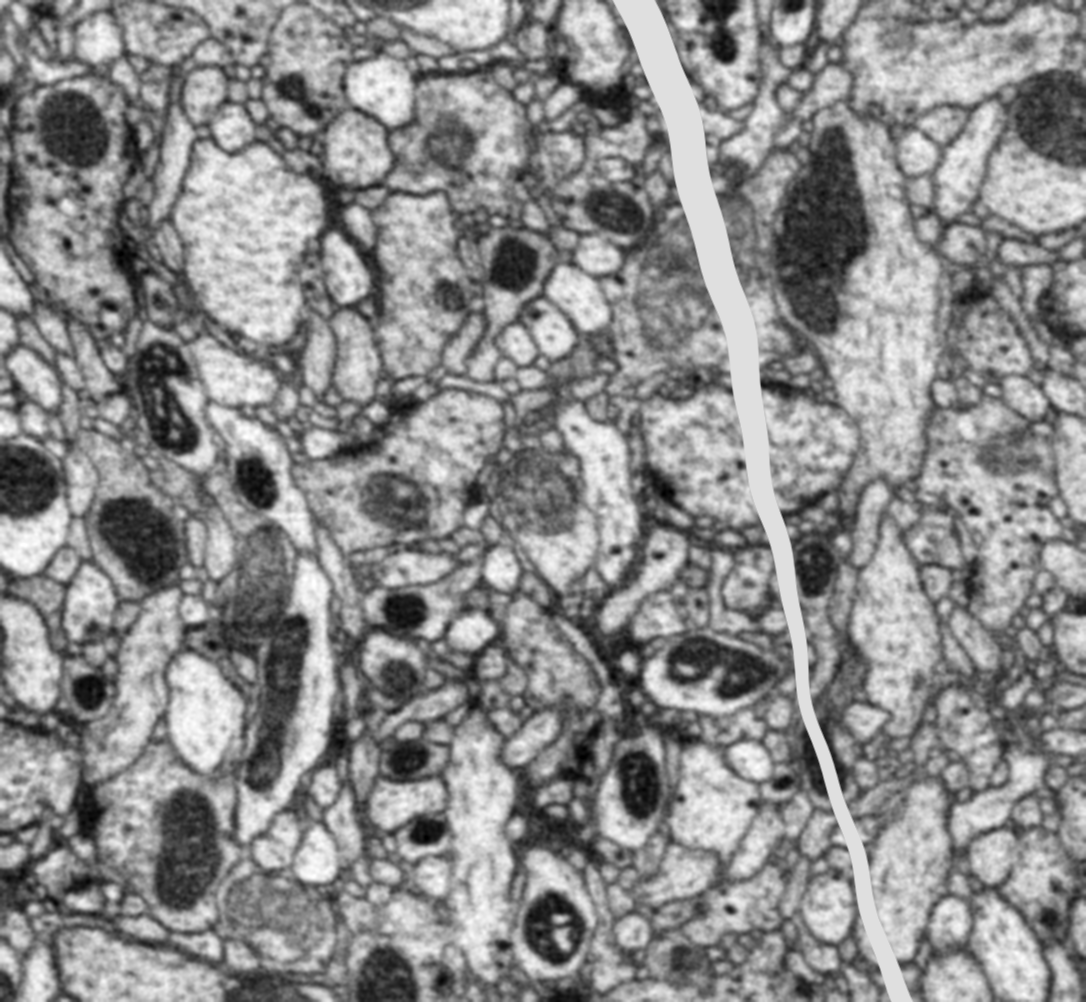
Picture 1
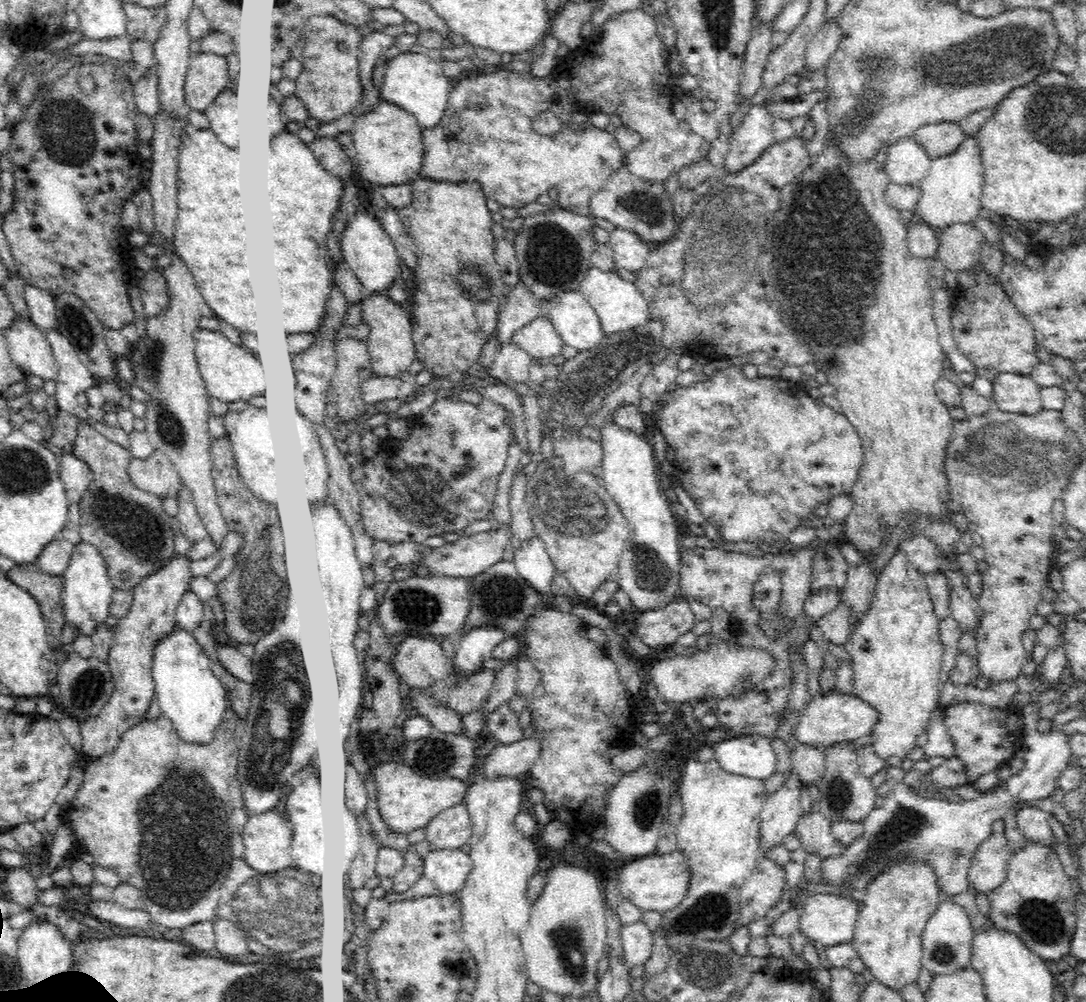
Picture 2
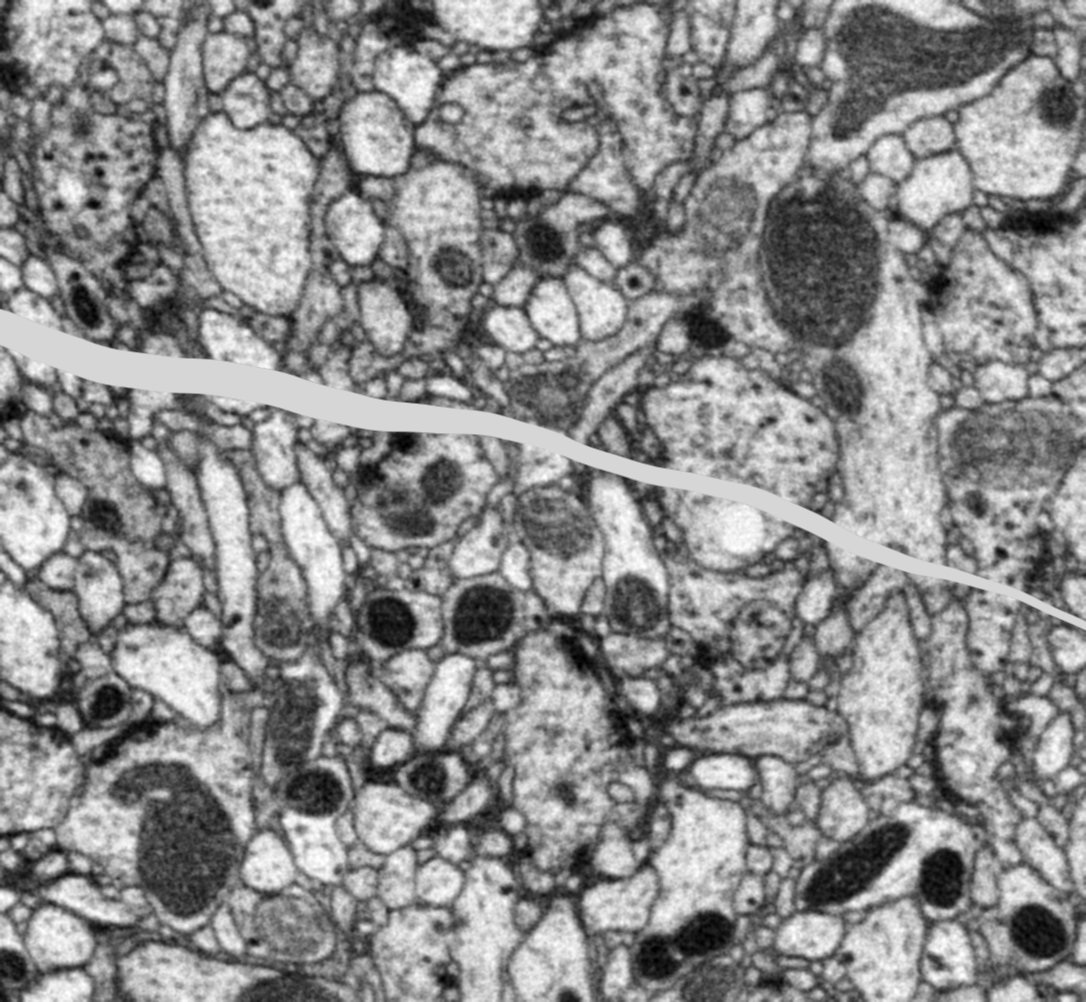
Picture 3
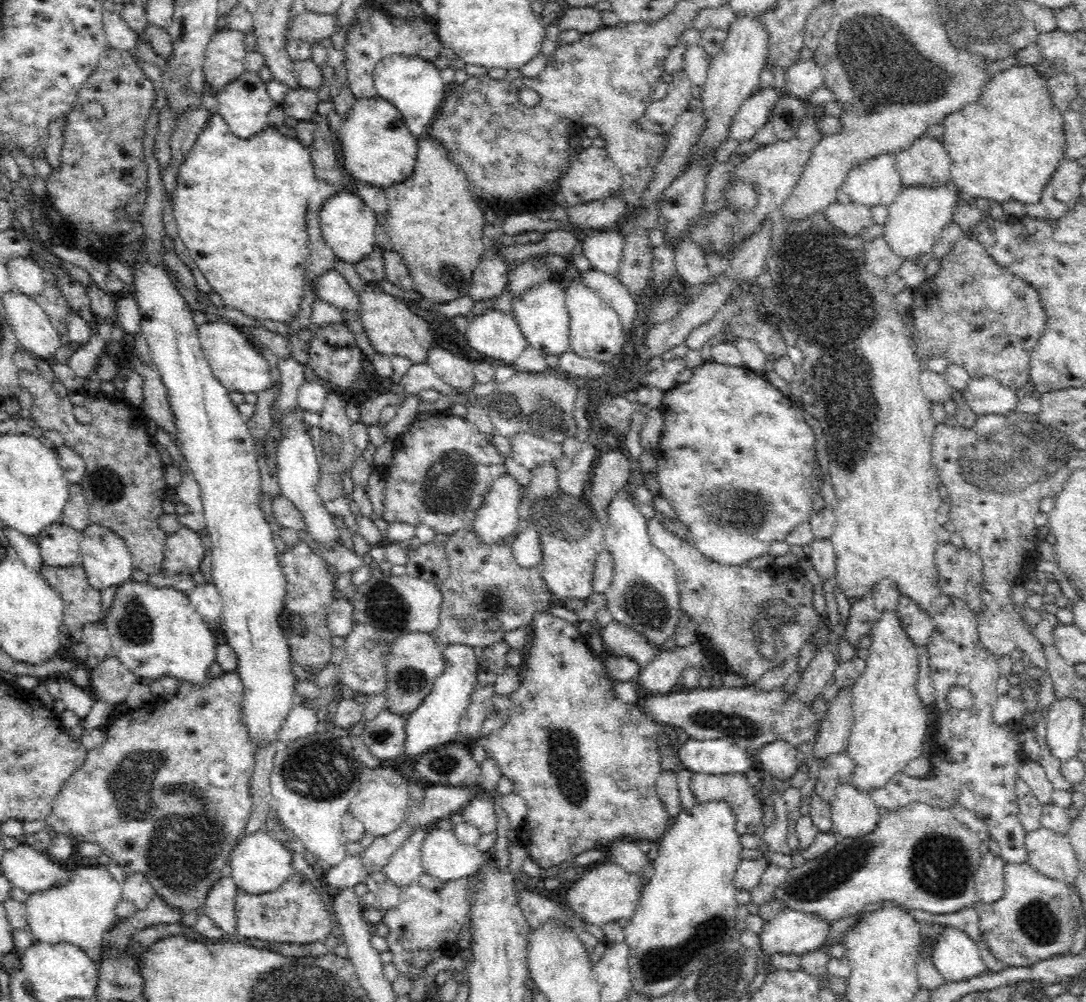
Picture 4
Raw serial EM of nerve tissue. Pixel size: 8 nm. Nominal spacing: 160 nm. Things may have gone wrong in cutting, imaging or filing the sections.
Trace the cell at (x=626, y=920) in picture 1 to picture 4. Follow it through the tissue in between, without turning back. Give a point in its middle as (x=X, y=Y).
(x=612, y=972)

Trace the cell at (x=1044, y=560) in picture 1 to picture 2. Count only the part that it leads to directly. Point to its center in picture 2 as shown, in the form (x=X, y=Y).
(x=1085, y=581)

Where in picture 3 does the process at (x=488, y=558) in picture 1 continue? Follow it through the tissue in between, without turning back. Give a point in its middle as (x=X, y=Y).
(x=514, y=567)

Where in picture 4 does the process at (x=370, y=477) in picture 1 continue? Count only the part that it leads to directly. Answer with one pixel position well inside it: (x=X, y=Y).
(x=446, y=465)

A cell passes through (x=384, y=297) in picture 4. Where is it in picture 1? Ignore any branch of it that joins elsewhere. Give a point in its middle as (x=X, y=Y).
(x=359, y=365)

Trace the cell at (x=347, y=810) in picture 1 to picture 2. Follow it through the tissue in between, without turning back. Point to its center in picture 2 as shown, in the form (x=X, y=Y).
(x=364, y=867)

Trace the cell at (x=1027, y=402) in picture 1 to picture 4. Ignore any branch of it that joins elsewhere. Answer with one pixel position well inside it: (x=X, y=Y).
(x=986, y=396)

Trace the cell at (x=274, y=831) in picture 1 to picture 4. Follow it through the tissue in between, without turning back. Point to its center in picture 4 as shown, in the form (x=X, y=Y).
(x=260, y=865)

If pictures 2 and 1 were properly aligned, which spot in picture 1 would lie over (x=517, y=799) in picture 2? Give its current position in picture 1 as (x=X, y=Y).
(x=501, y=802)

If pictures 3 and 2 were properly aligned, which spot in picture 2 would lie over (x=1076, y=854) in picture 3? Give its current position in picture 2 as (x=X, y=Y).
(x=1084, y=846)

